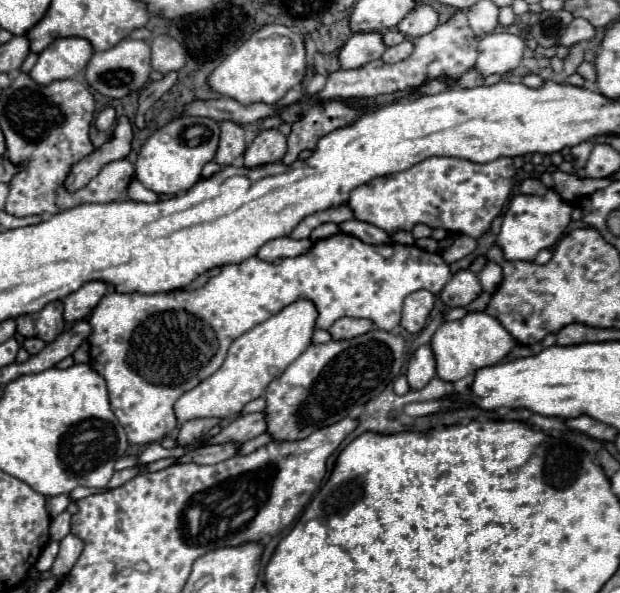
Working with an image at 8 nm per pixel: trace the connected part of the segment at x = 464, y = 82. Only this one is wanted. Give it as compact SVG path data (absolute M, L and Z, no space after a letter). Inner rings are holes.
M468 70L460 80L458 80L458 86L460 88L474 88L474 86L480 86L484 82L482 74L478 70Z

